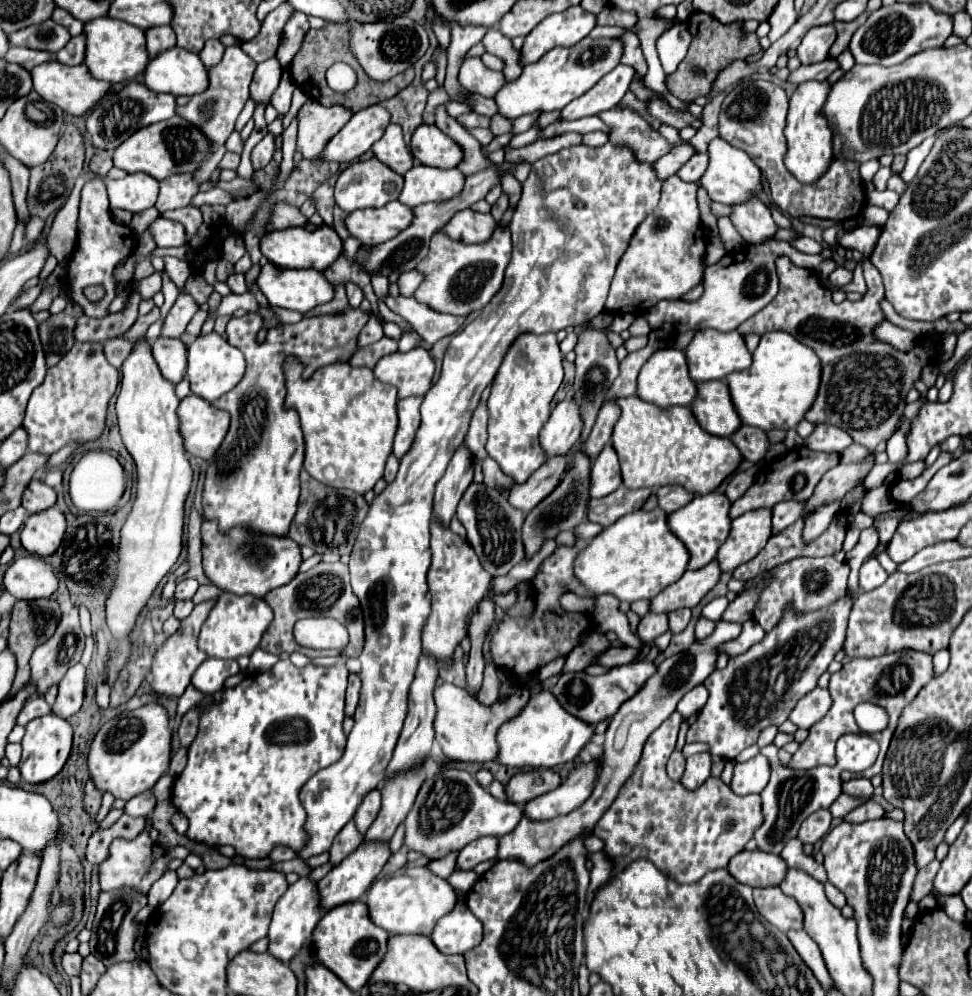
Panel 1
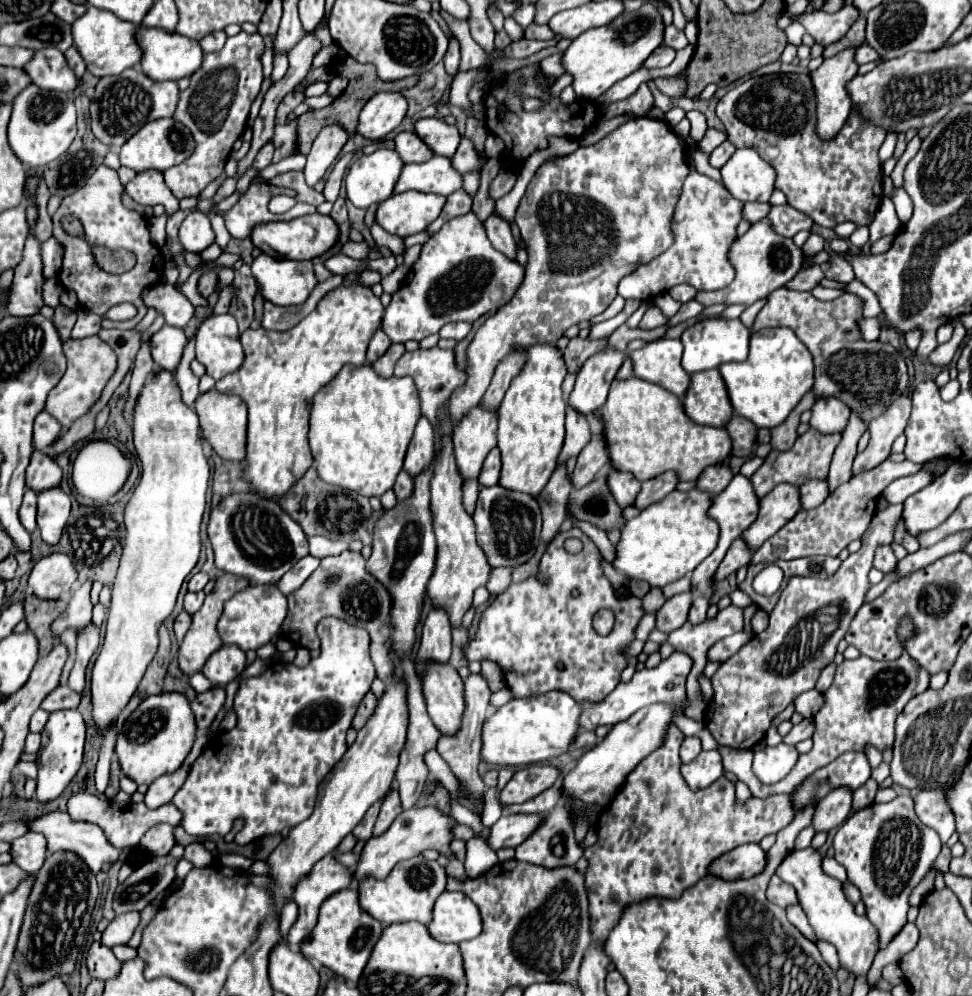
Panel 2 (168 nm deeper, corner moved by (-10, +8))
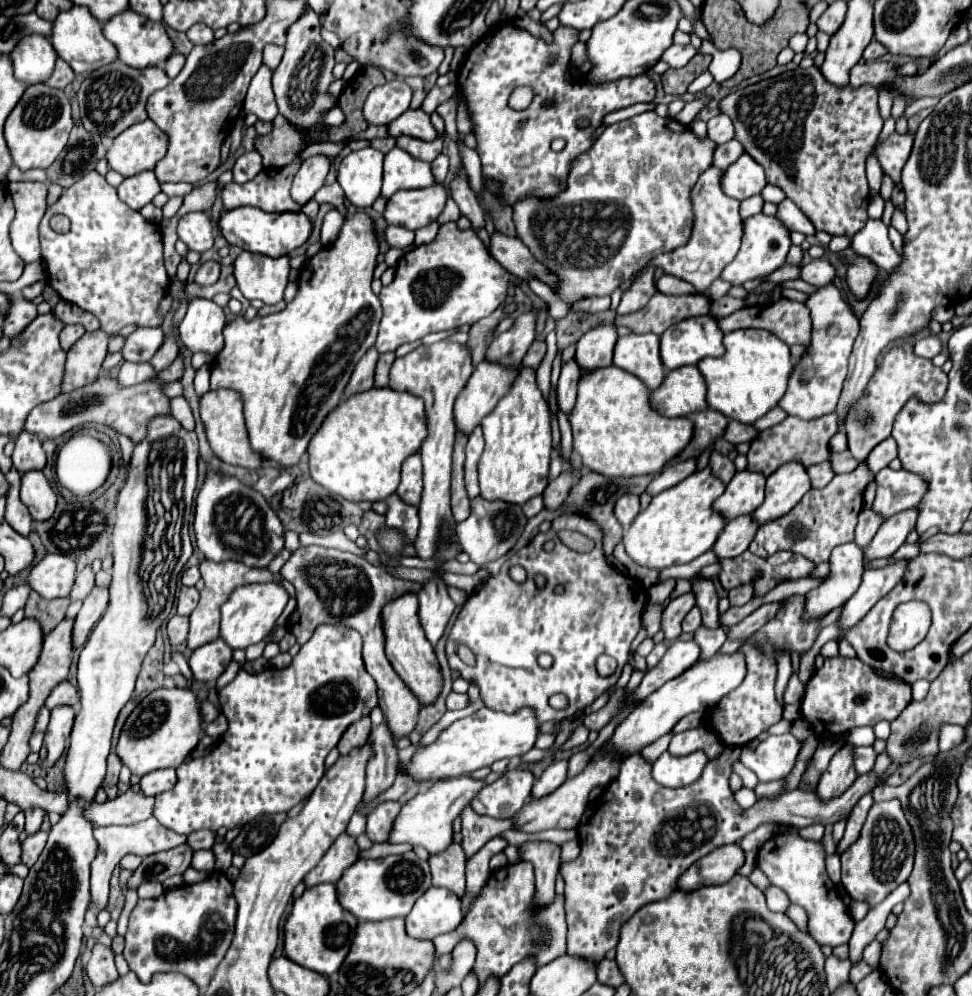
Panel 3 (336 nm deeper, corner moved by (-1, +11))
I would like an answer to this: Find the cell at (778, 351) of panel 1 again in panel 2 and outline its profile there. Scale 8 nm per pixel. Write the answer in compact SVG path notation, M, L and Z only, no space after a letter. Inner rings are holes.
M762 328L752 332L750 356L744 362L722 364L718 370L726 382L734 412L752 420L758 428L782 424L814 386L814 358L790 328Z

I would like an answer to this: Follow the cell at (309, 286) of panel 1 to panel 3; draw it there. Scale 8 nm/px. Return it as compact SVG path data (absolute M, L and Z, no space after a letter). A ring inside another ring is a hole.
M241 251L233 263L233 275L239 291L249 301L261 299L265 305L275 305L283 301L283 291L289 277L289 259L273 259L251 251Z

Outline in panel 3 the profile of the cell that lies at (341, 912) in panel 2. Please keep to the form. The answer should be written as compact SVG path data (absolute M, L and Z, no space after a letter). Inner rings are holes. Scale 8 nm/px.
M321 883L307 887L303 895L293 901L293 909L283 927L285 957L289 957L293 963L301 967L307 967L329 977L335 971L339 971L339 965L347 955L349 939L355 933L355 927L357 927L355 917L349 911L345 911L337 901L335 885Z

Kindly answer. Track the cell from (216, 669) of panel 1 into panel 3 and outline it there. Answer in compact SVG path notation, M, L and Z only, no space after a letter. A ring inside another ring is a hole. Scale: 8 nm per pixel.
M221 637L215 641L209 641L207 645L201 645L189 657L189 667L193 671L193 677L197 681L215 683L217 677L231 663L231 655L233 655L231 647L227 647Z

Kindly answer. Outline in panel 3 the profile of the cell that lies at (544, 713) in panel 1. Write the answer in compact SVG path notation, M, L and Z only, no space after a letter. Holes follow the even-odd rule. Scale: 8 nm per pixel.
M479 709L477 713L455 721L451 727L439 733L437 741L415 751L411 761L401 763L399 771L409 775L413 781L439 781L469 775L481 767L489 767L497 759L521 757L527 753L539 733L539 723L531 709L521 709L519 713L495 713L493 709Z

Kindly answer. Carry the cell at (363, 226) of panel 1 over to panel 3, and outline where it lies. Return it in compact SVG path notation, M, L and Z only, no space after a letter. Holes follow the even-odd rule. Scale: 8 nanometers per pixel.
M429 185L427 189L409 189L395 193L385 207L385 219L391 225L421 229L443 213L447 201L445 185Z

